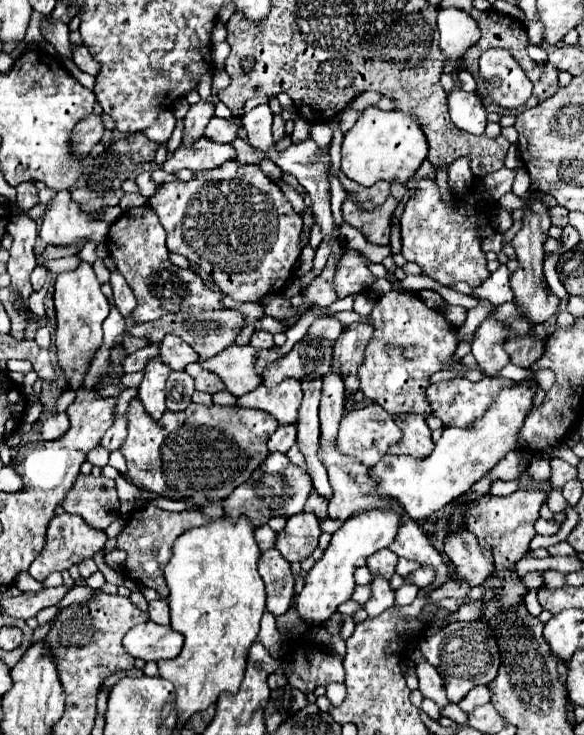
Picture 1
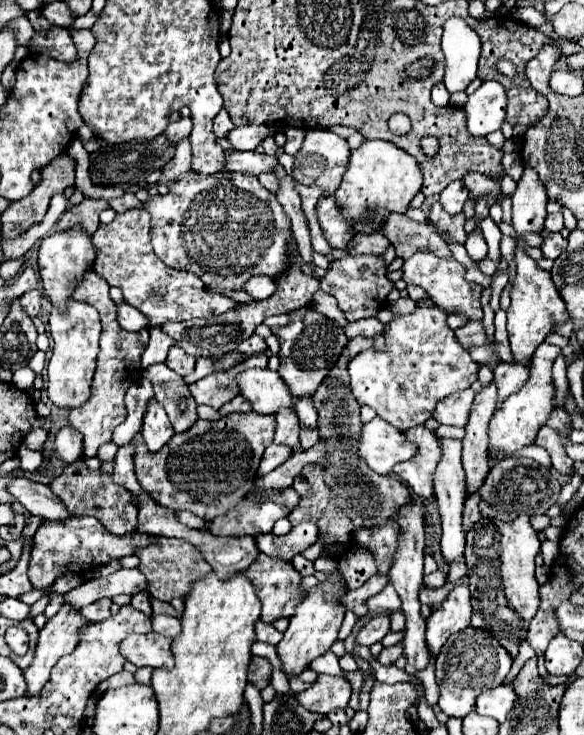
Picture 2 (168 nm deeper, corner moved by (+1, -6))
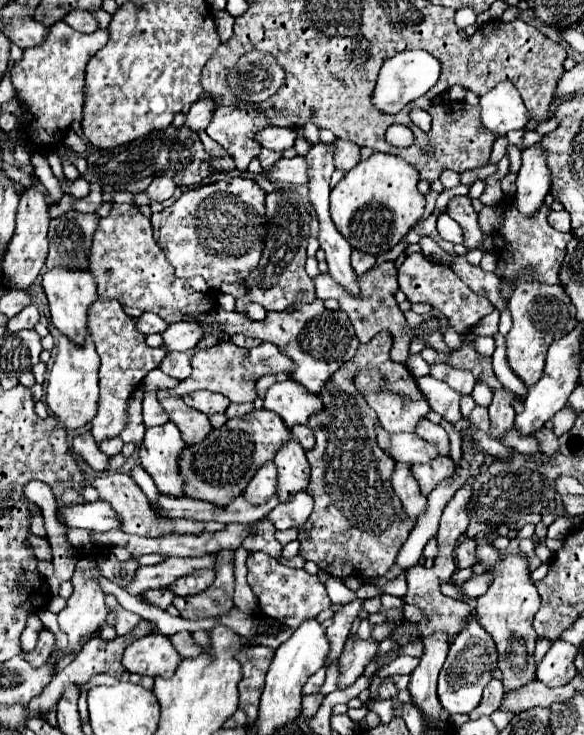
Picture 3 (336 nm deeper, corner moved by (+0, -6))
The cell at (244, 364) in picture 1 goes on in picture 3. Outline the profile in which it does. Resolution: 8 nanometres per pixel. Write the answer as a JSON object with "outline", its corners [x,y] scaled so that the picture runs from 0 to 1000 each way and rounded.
{"outline":[[[500,516],[473,518],[455,529],[452,554],[476,562],[490,581],[503,581],[510,576],[524,576],[531,565],[551,556],[551,548],[541,537],[531,537],[514,521]]]}

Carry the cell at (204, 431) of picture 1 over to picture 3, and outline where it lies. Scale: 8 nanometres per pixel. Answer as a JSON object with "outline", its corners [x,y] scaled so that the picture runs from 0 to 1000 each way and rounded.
{"outline":[[[435,556],[418,567],[390,570],[387,578],[363,584],[342,603],[312,611],[305,641],[315,654],[315,676],[356,682],[373,690],[397,684],[425,663],[435,641],[442,641],[449,630],[469,624],[469,614],[483,608],[490,592],[493,581],[459,556]]]}

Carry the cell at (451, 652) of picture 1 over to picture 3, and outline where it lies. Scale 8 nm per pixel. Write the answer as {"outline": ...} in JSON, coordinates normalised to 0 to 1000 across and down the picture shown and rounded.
{"outline":[[[815,839],[771,875],[771,888],[750,921],[750,951],[767,970],[805,970],[825,951],[829,935],[842,927],[842,913],[853,907],[853,888],[842,867],[818,850]]]}

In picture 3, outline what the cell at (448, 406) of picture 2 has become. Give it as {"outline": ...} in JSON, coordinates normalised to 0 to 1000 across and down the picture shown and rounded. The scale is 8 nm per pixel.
{"outline":[[[719,513],[712,516],[719,532],[729,537],[740,559],[757,565],[757,570],[781,576],[791,570],[788,565],[788,535],[767,527],[764,521],[743,516],[743,513]]]}

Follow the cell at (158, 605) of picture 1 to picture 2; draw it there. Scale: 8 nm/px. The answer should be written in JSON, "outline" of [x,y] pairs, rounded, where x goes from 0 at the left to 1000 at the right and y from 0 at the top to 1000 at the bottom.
{"outline":[[[265,837],[265,839],[259,839],[259,845],[262,845],[262,859],[272,861],[272,864],[300,869],[310,861],[310,845],[300,842],[300,839]]]}

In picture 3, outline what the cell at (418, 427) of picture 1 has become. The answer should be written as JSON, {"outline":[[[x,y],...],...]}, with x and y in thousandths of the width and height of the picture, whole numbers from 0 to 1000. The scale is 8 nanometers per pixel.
{"outline":[[[750,619],[743,627],[729,630],[729,633],[705,633],[705,646],[719,660],[723,673],[736,673],[743,668],[743,663],[760,654],[764,649],[774,646],[777,641],[777,630],[771,622],[757,622]]]}

